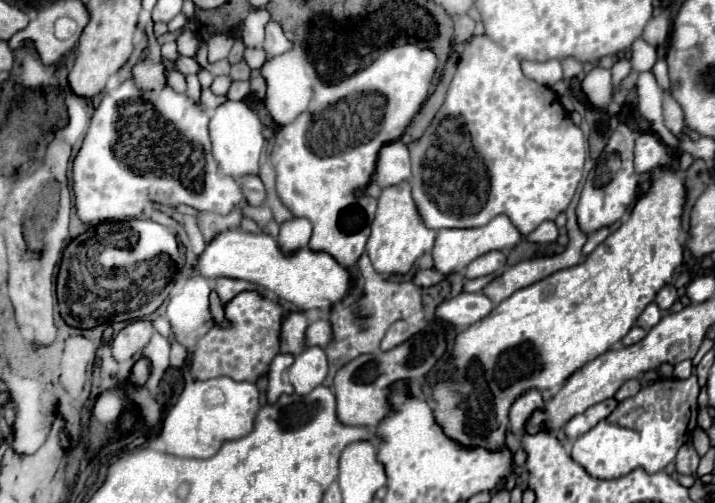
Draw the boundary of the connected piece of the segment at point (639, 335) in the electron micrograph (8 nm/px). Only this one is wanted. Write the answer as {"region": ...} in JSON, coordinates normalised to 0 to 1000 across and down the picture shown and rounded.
{"region":[[[887,648],[873,672],[870,672],[870,684],[873,688],[884,688],[884,684],[890,684],[890,680],[895,680],[901,668],[903,668],[906,660],[901,656],[901,652],[895,652],[895,648]]]}

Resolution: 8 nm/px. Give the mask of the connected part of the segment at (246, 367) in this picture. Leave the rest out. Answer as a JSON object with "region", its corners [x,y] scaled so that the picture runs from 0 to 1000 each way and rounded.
{"region":[[[338,581],[338,588],[330,588],[327,596],[322,596],[322,604],[316,604],[313,616],[324,648],[305,652],[299,644],[288,668],[277,672],[263,692],[269,708],[266,748],[274,755],[319,748],[333,759],[336,755],[358,759],[361,748],[372,744],[380,712],[392,700],[389,660],[392,660],[392,640],[400,616],[389,600],[361,588],[361,581]]]}

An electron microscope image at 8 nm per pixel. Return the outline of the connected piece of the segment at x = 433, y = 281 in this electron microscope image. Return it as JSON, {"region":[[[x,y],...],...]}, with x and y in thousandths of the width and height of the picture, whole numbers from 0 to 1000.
{"region":[[[585,537],[582,553],[579,553],[579,565],[582,569],[590,569],[590,573],[601,573],[601,569],[610,569],[621,557],[624,549],[613,537]]]}

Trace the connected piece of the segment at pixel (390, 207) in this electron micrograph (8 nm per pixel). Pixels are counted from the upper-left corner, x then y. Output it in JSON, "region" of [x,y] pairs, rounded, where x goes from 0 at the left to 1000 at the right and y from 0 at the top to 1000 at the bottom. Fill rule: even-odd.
{"region":[[[562,362],[551,374],[537,374],[529,394],[529,417],[520,445],[520,465],[512,485],[512,505],[520,517],[520,529],[531,545],[568,545],[579,521],[604,497],[607,457],[593,449],[573,390],[573,362]]]}

